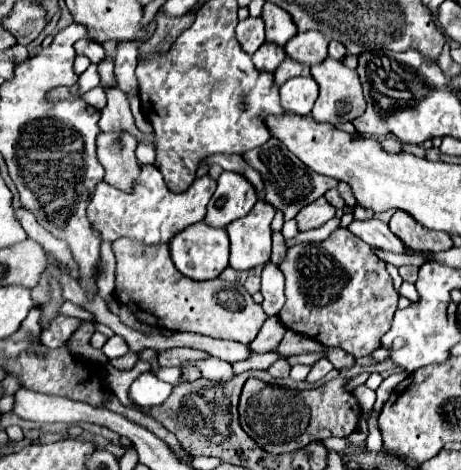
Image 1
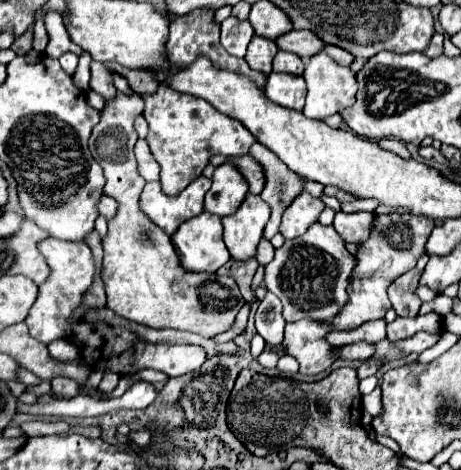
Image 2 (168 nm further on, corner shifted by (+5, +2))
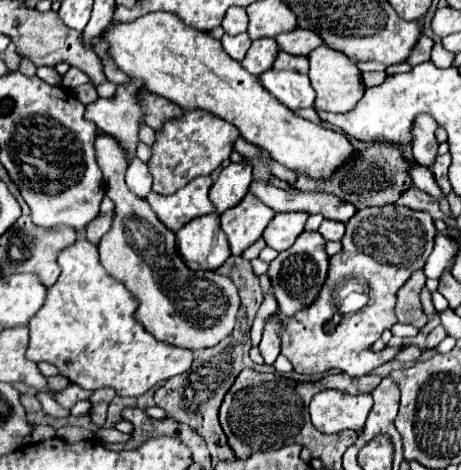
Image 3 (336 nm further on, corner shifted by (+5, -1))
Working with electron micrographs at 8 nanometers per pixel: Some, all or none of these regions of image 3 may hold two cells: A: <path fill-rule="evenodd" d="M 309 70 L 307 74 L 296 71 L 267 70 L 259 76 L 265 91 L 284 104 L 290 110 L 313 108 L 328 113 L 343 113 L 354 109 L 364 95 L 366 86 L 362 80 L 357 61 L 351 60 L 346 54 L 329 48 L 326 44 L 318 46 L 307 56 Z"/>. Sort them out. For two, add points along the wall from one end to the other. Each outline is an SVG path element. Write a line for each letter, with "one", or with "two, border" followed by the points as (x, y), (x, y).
A: two, border (307, 74), (309, 83), (314, 91), (313, 105)

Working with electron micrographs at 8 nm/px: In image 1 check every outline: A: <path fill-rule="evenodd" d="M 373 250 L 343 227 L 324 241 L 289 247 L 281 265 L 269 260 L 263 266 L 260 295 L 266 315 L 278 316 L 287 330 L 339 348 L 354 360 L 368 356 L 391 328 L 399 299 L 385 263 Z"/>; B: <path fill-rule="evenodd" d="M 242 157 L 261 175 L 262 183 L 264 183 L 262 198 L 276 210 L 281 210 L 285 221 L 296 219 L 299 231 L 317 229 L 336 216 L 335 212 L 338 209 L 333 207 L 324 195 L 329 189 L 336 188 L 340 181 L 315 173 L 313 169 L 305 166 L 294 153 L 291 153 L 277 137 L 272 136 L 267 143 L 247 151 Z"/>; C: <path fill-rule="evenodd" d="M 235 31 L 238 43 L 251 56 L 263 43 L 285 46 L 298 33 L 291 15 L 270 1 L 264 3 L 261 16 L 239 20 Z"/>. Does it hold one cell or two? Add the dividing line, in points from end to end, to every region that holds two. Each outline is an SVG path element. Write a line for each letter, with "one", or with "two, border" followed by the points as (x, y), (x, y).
A: two, border (279, 266), (278, 268), (284, 278), (283, 294), (285, 300), (277, 313), (278, 315)
B: two, border (323, 196), (306, 204), (294, 218)
C: two, border (259, 16), (262, 18), (266, 41)

